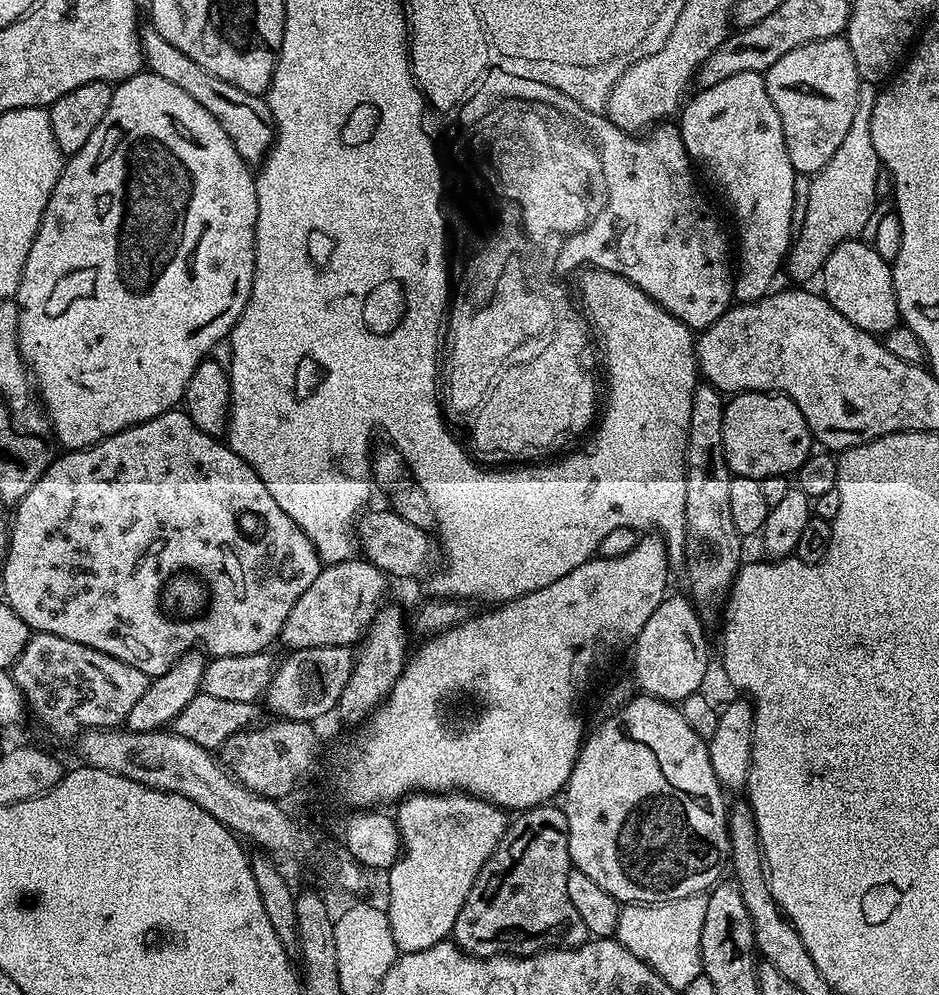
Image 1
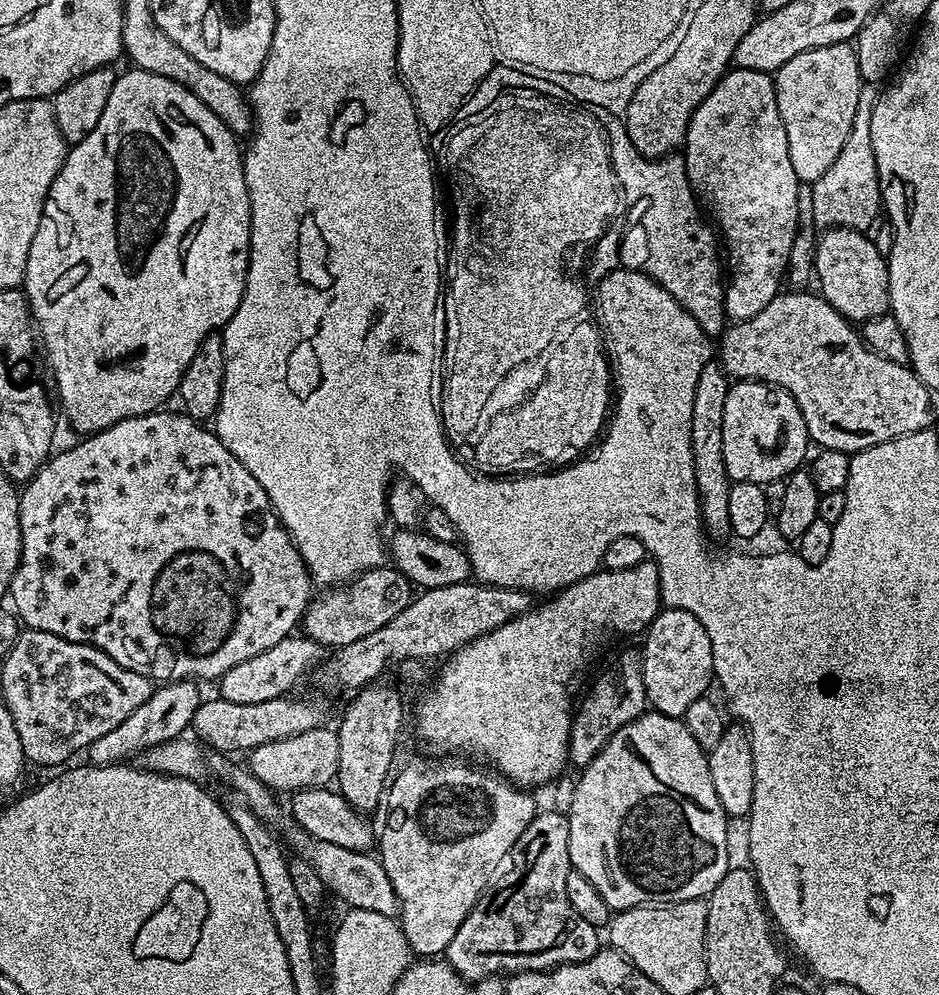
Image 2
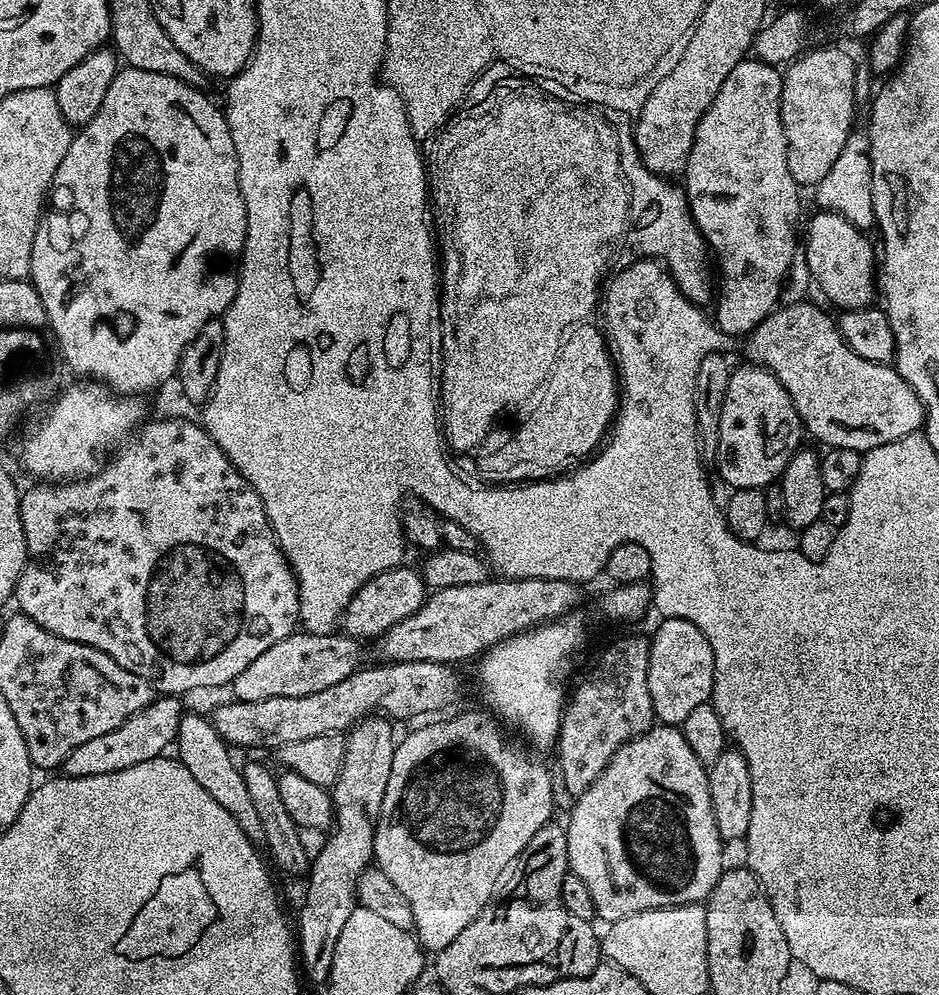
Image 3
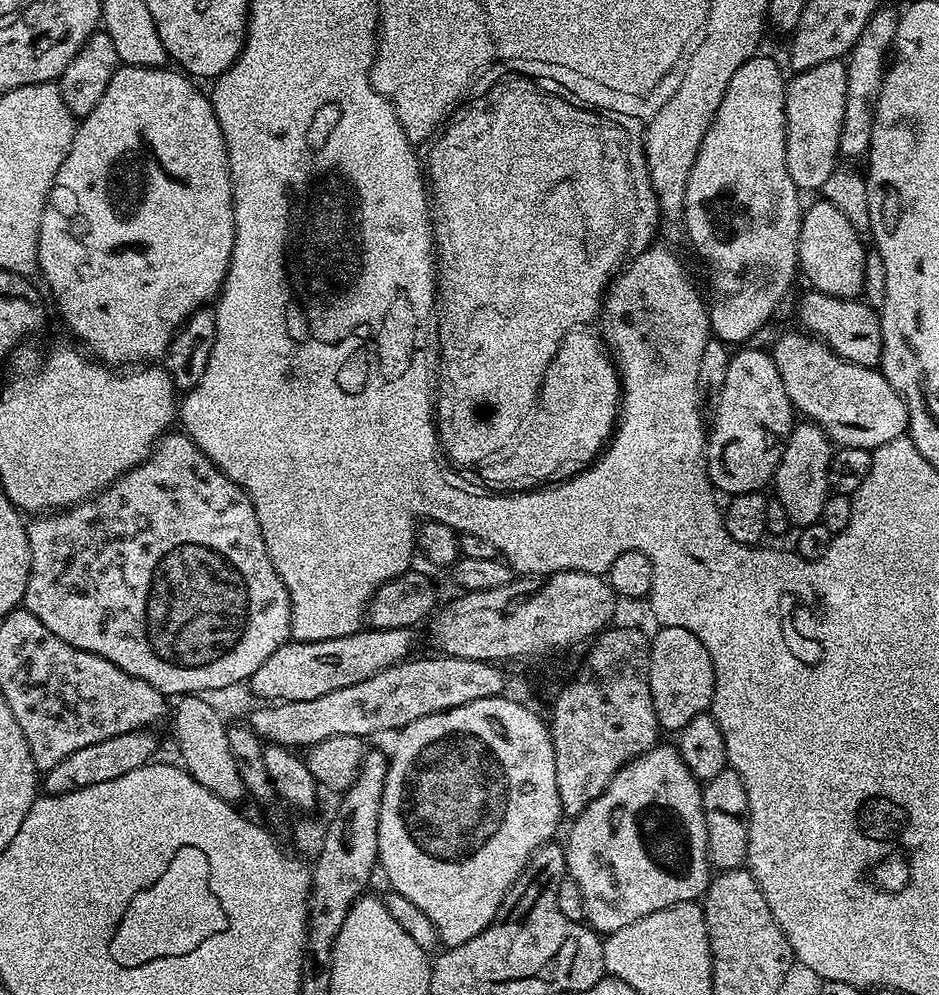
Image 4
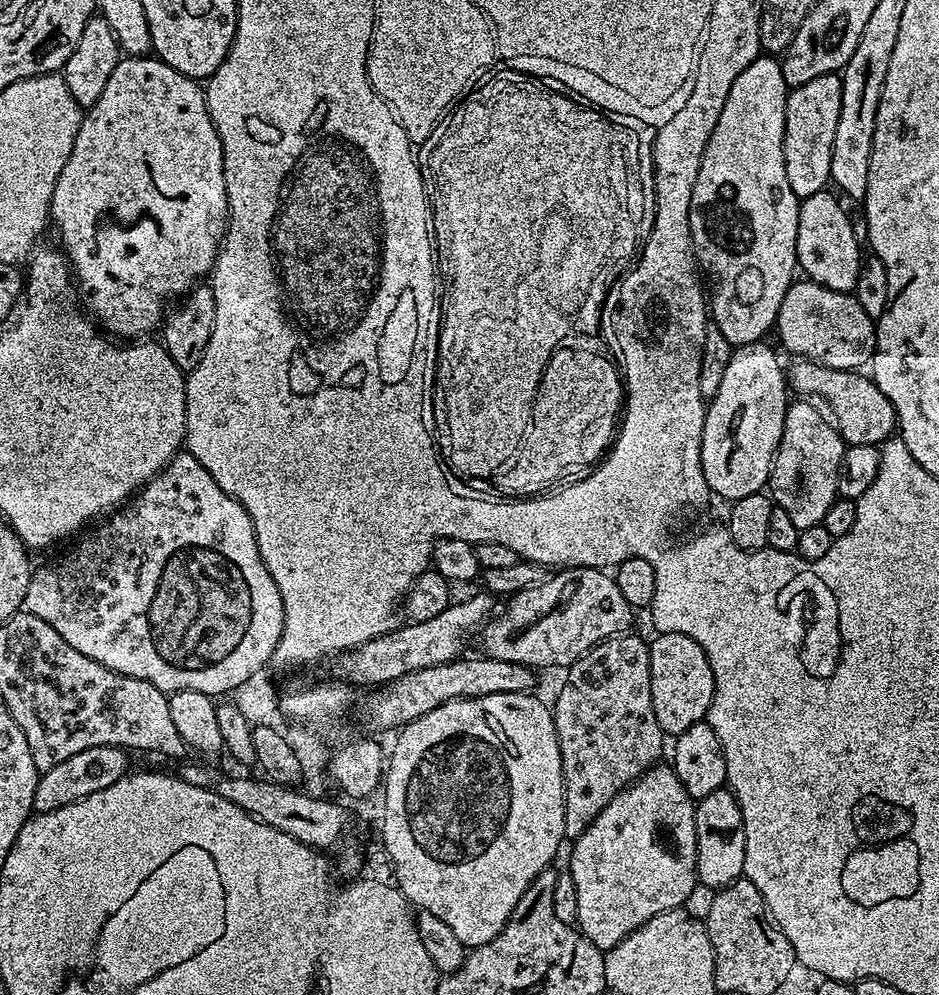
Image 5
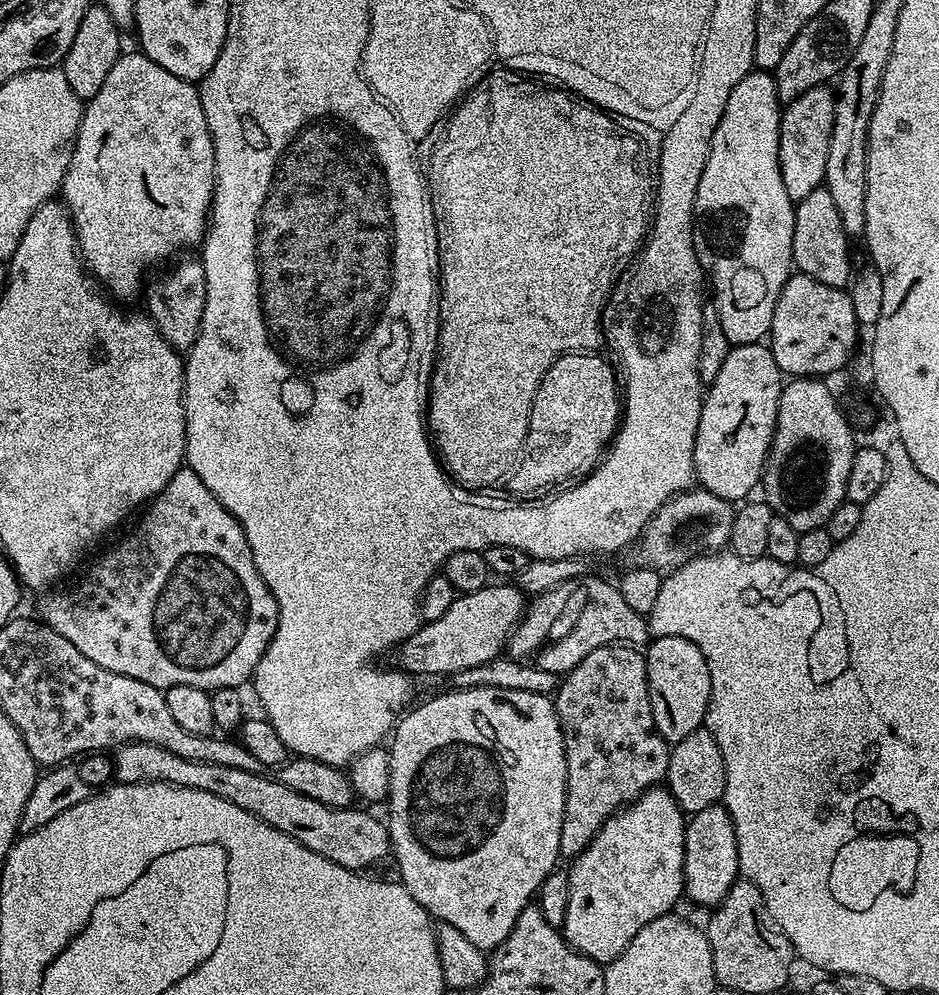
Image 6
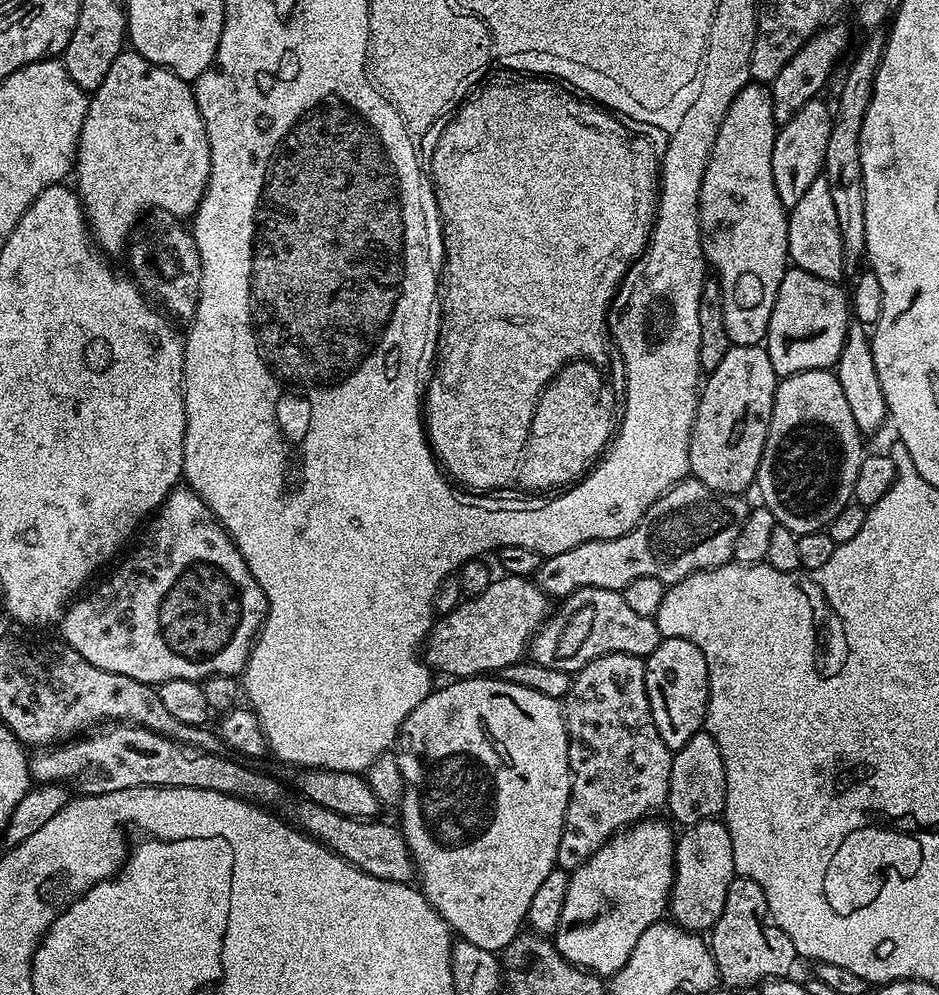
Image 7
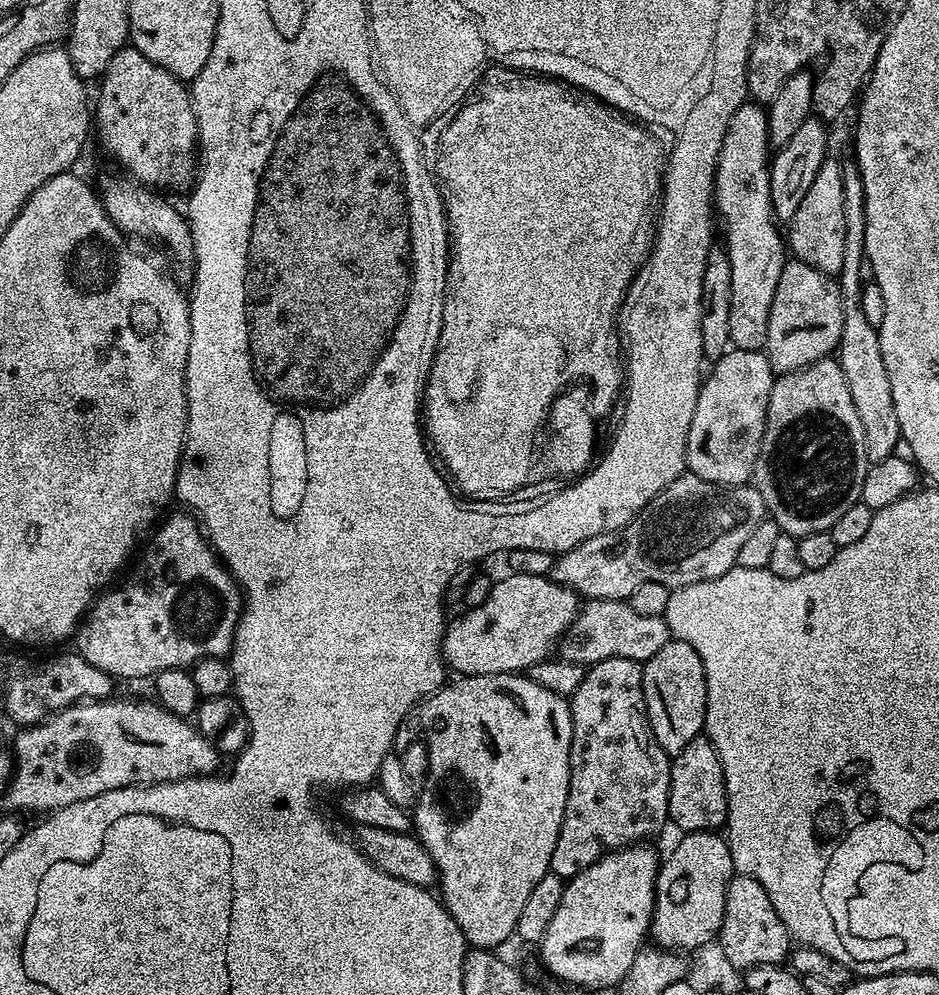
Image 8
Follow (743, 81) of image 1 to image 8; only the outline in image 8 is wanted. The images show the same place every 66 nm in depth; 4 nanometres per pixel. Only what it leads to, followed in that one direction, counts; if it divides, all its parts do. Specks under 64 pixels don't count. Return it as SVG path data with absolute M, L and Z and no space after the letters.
M745 102L730 118L726 138L716 163L714 183L714 212L718 224L724 227L722 247L730 262L730 344L733 349L761 351L768 342L768 319L774 302L774 290L786 263L786 240L779 232L770 202L770 145L768 142L768 114L759 103Z

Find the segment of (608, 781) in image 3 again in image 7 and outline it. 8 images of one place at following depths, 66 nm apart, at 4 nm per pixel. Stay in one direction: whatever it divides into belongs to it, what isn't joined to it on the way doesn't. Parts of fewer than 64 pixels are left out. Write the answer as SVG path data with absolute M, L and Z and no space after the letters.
M645 818L616 833L568 878L562 918L554 933L556 949L571 964L587 968L601 978L609 978L630 958L631 950L651 924L658 923L669 911L672 886L676 879L677 837L657 818Z

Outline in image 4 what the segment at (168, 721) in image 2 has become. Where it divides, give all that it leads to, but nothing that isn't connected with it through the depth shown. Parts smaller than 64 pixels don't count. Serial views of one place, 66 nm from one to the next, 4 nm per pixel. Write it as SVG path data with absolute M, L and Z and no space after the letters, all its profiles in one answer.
M137 730L118 734L114 738L106 738L106 742L98 742L94 746L86 746L82 750L74 750L70 758L62 758L58 766L47 769L42 776L42 788L47 795L57 796L70 790L78 790L82 786L94 786L94 782L110 782L110 778L122 778L122 774L130 774L130 770L138 770L138 766L149 763L156 752L156 736L152 730Z

